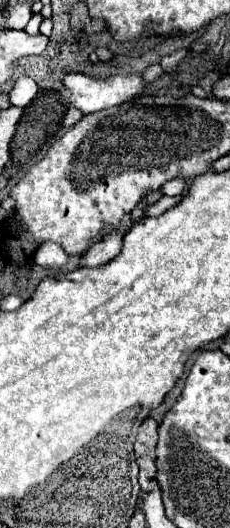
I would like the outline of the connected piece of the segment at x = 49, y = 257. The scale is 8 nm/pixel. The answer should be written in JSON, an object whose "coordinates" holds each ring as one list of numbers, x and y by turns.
{"coordinates":[[44,242,34,254,34,262,38,266,44,266,44,268,52,268,52,266,54,268,64,268,68,264,68,256,58,244]]}

